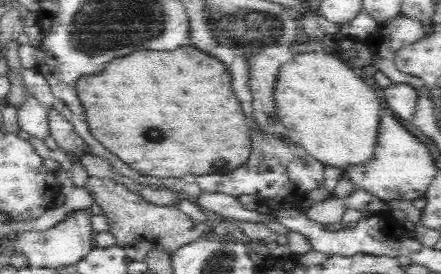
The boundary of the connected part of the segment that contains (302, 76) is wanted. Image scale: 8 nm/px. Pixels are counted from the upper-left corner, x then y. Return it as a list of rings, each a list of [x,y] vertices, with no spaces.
[[[318,48],[284,64],[274,84],[274,106],[292,144],[302,146],[322,166],[334,166],[344,172],[346,166],[372,160],[380,134],[380,100],[364,82],[364,76],[334,58],[334,52]]]

